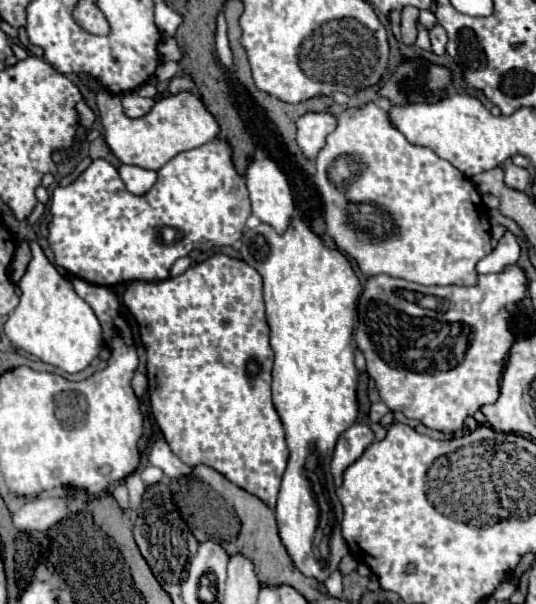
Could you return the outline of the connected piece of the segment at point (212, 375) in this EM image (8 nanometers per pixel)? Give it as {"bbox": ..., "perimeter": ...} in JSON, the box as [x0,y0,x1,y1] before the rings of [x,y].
{"bbox":[122,254,288,508],"perimeter":[[[214,254],[206,262],[192,266],[182,276],[174,276],[174,278],[160,280],[160,282],[132,282],[132,284],[128,284],[122,302],[126,304],[126,308],[132,312],[132,316],[136,318],[136,322],[140,326],[140,338],[142,338],[142,344],[146,346],[146,354],[148,354],[148,380],[150,380],[150,388],[152,388],[150,390],[150,406],[152,406],[154,420],[156,420],[158,428],[162,430],[164,440],[168,442],[172,454],[176,454],[188,466],[204,464],[204,466],[218,470],[230,482],[248,490],[250,494],[258,496],[260,500],[264,500],[268,506],[274,508],[276,498],[278,498],[278,490],[280,490],[280,480],[282,480],[286,460],[288,460],[288,448],[284,442],[282,422],[278,418],[278,412],[276,412],[276,408],[272,404],[272,396],[270,396],[274,352],[268,344],[268,324],[266,324],[264,300],[262,300],[262,276],[252,266],[248,266],[244,260],[236,260],[226,254]]]}

